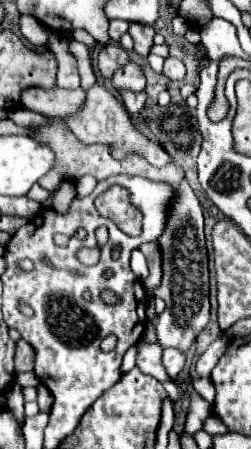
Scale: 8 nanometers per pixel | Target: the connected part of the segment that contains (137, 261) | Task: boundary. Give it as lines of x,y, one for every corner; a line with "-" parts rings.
132,250
130,262
132,262
132,272
134,272
140,280
144,280
144,278
148,276
148,266
146,266
146,258
142,256
142,252
140,252
140,250

